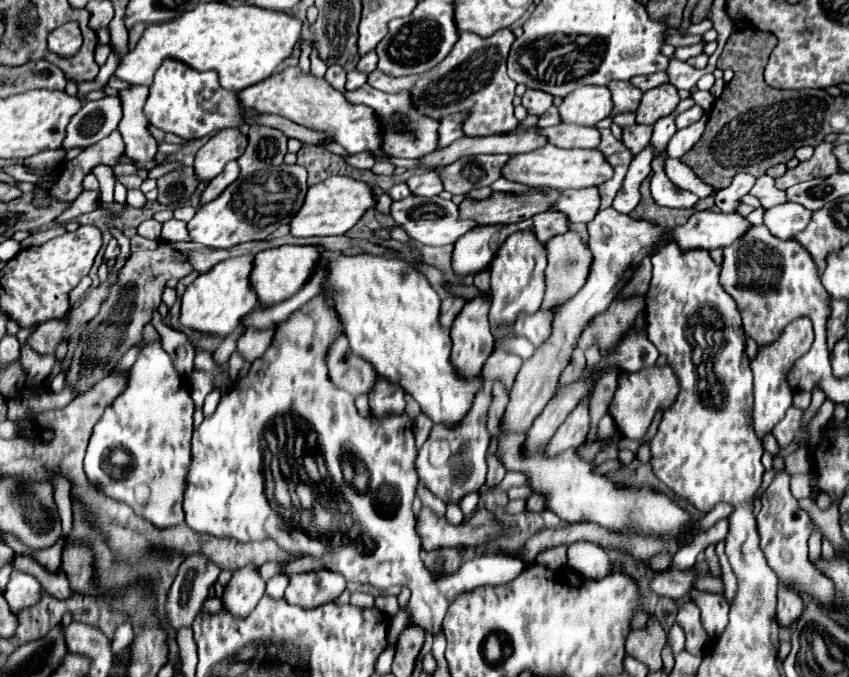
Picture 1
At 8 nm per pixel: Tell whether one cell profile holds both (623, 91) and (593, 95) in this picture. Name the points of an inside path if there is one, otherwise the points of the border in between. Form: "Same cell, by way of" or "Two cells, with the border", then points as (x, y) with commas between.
Two cells, with the border (606, 85), (608, 87), (608, 90), (610, 90), (611, 92), (612, 102), (614, 103), (611, 116)

